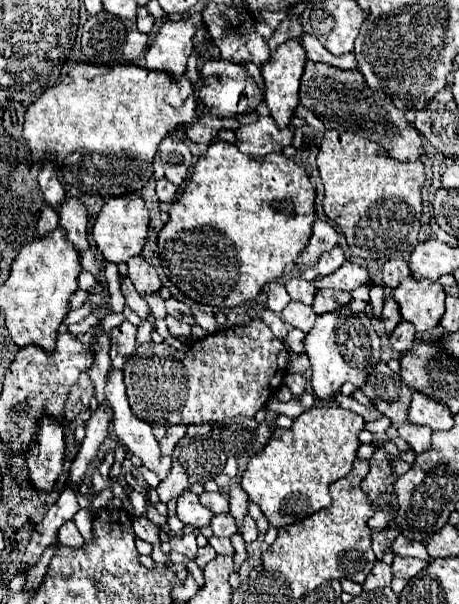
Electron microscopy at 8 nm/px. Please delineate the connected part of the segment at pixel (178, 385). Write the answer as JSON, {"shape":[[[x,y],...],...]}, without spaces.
{"shape":[[[255,304],[253,308],[247,310],[247,314],[251,316],[247,328],[233,328],[227,332],[209,334],[193,342],[185,358],[153,358],[153,342],[139,344],[123,368],[127,398],[135,416],[147,420],[151,426],[163,426],[163,428],[175,424],[193,426],[205,422],[221,422],[233,416],[249,416],[249,418],[255,416],[267,404],[267,400],[277,392],[289,368],[289,352],[283,340],[279,340],[271,332],[271,328],[259,318],[265,310],[267,304]]]}

